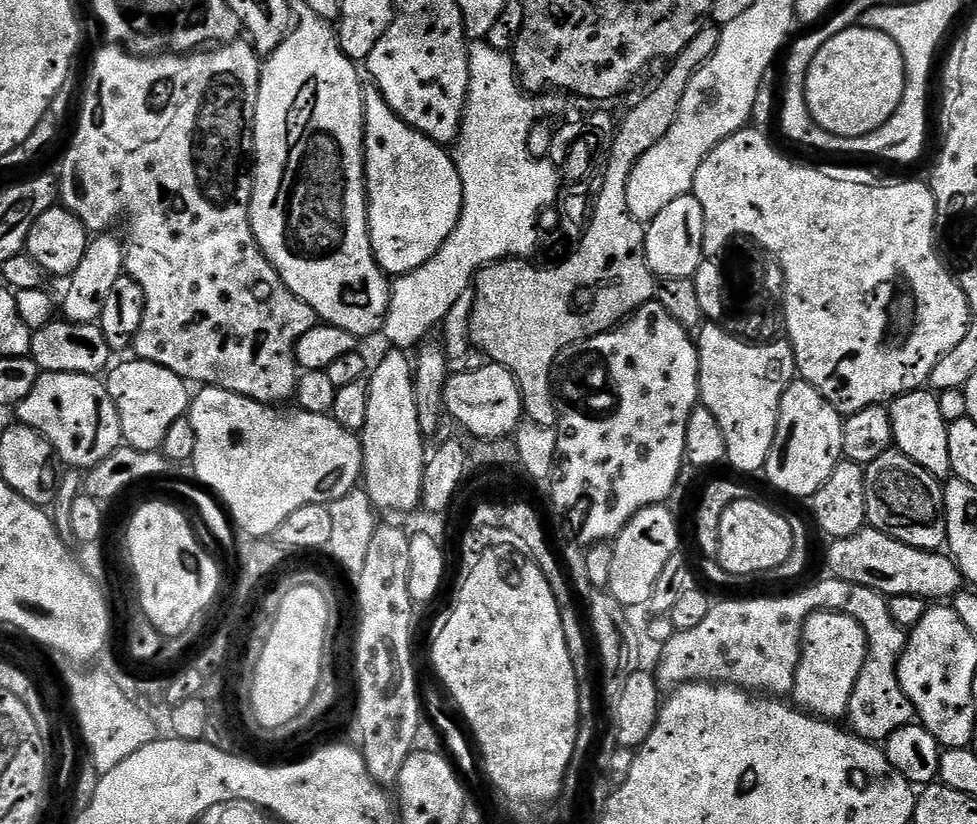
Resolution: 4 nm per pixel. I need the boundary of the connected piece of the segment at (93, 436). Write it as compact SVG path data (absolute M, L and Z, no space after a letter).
M41 372L38 382L34 382L34 390L30 390L30 394L26 394L26 398L22 398L20 404L15 405L15 419L21 424L25 424L27 428L33 428L38 434L42 434L50 442L53 453L58 457L61 465L67 466L72 470L87 470L98 466L98 462L102 462L102 458L109 456L116 448L121 447L122 437L120 434L120 423L118 422L118 414L114 410L114 402L108 393L107 383L103 379L96 376L87 376L86 374L62 374L61 372Z

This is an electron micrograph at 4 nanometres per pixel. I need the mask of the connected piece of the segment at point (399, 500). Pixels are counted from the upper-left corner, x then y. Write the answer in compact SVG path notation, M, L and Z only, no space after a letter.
M388 350L374 364L366 380L366 420L358 433L360 450L364 455L362 488L367 492L372 507L380 512L412 512L421 507L420 490L426 461L426 436L421 432L418 422L413 371L414 364L407 351Z

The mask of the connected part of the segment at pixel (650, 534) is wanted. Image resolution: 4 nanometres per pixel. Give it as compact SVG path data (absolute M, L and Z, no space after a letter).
M655 504L638 510L630 522L617 534L612 544L613 561L610 565L610 578L606 592L625 609L640 608L649 603L654 594L654 582L662 575L666 562L681 551L680 528L672 517L672 512L664 504Z

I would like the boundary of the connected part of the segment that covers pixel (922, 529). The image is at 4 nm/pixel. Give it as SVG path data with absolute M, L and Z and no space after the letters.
M898 450L886 451L865 467L864 485L867 523L871 527L922 551L934 552L945 547L948 527L942 514L944 490L941 481L918 466L918 462Z

